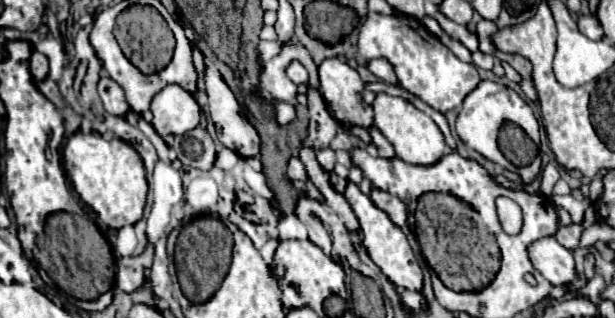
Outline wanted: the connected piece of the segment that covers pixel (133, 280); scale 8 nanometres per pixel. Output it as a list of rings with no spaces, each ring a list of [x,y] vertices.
[[[148,245],[146,251],[138,257],[122,257],[118,259],[118,273],[116,273],[116,287],[120,291],[132,293],[136,289],[140,289],[146,281],[144,277],[144,267],[152,265],[152,257],[154,257],[154,247]]]

